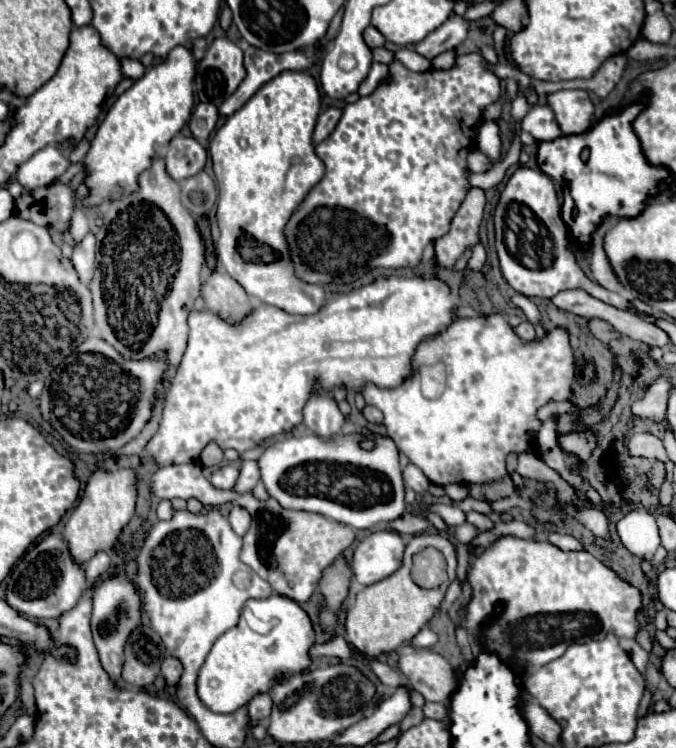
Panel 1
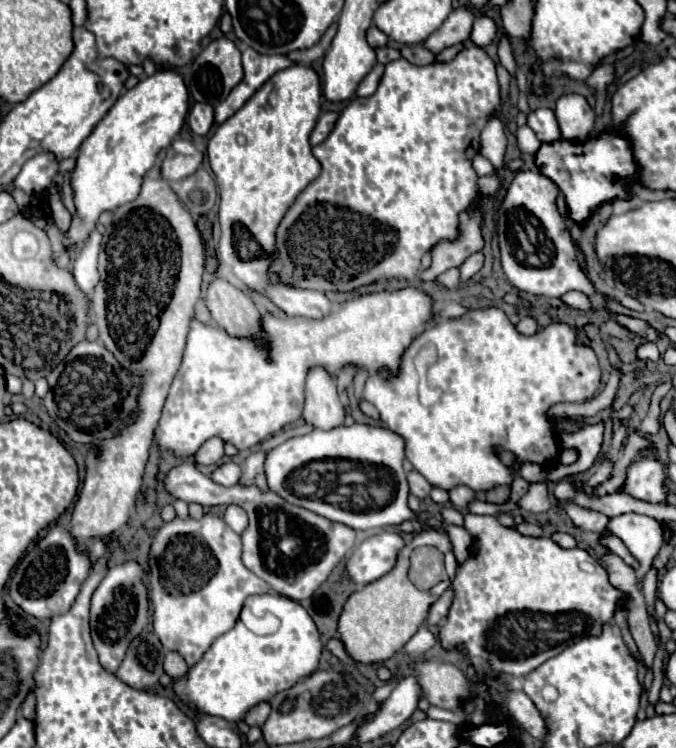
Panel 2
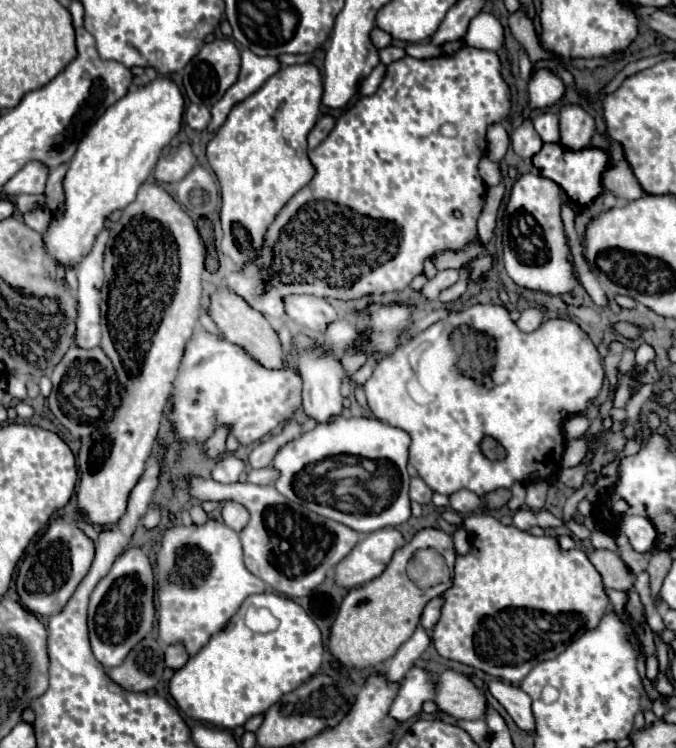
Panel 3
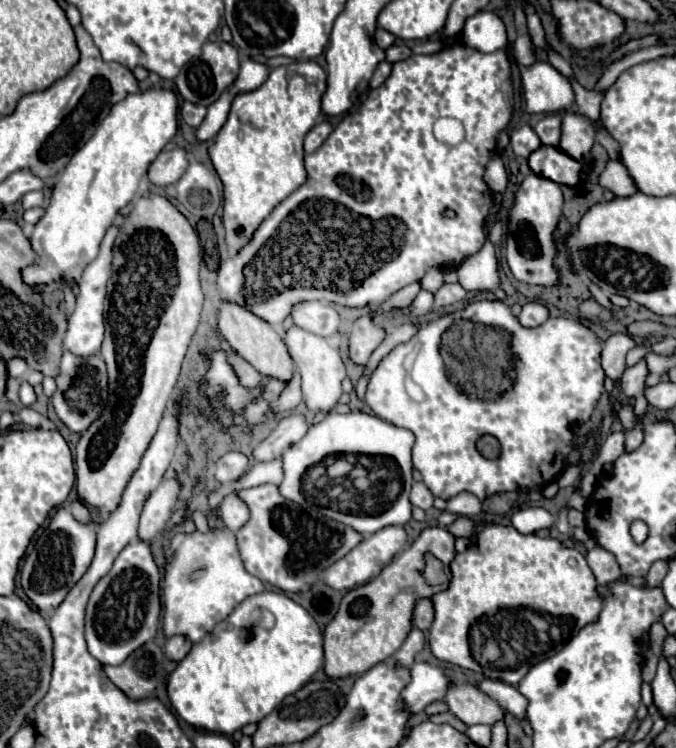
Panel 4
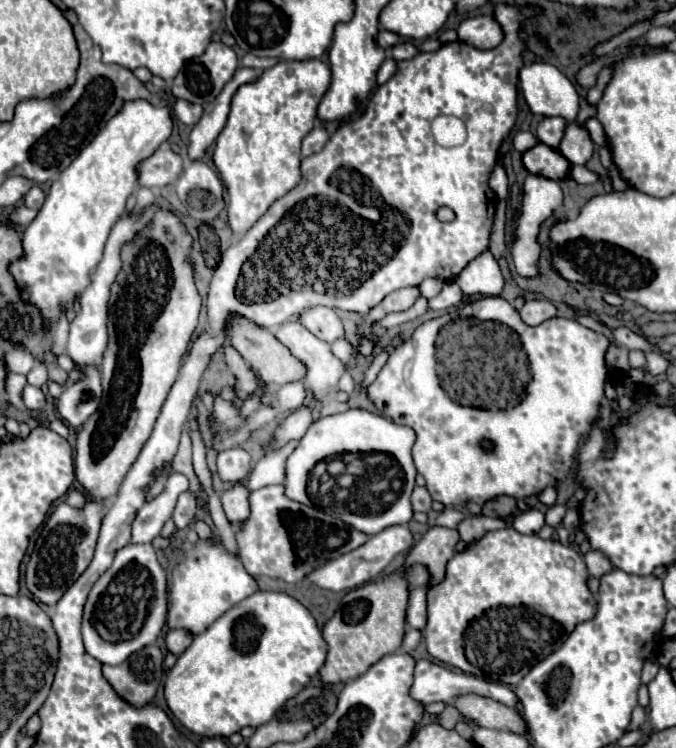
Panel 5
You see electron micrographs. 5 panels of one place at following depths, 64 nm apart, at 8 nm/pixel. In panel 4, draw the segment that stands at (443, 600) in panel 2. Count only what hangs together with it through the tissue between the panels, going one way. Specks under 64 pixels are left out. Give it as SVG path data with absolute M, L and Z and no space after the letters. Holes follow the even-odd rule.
M418 600L416 610L414 610L414 626L420 628L422 632L428 632L432 620L434 620L434 604L432 604L432 600Z

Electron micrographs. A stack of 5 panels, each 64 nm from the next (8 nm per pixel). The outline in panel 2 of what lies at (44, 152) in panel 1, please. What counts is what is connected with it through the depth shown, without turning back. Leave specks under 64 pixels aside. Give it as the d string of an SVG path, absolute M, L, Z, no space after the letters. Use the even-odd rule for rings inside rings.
M52 152L36 154L22 166L22 170L14 178L12 186L22 188L26 194L40 194L54 180L54 176L58 174L58 168L60 168L60 162L56 160L56 156Z

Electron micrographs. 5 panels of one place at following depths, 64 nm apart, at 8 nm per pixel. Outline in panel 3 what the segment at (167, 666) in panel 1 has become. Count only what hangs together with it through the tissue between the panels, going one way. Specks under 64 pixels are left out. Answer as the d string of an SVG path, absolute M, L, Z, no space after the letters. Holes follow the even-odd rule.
M174 644L174 646L166 648L166 658L164 660L166 660L166 666L176 672L176 670L184 668L184 664L188 662L188 652L184 650L184 646Z

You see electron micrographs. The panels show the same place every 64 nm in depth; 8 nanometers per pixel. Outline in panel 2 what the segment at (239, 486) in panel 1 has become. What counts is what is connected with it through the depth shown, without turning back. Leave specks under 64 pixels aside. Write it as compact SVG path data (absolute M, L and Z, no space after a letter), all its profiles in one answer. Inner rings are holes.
M254 452L246 458L244 462L244 468L242 468L242 482L246 486L252 486L254 484L254 478L258 474L262 474L264 470L264 452Z

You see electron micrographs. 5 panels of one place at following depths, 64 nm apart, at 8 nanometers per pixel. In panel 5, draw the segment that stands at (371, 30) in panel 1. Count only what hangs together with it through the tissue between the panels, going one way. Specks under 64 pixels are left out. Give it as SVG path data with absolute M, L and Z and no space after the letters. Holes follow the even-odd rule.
M380 30L376 40L378 40L378 44L380 44L384 50L390 50L390 48L398 42L398 36L392 34L392 32L388 32L388 30Z

